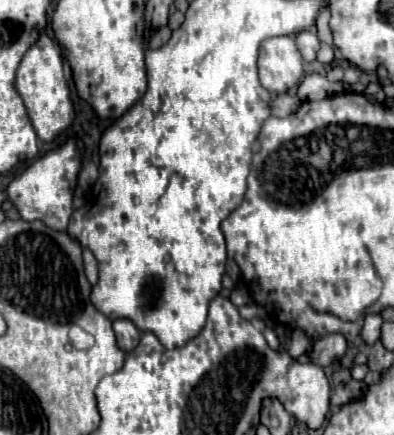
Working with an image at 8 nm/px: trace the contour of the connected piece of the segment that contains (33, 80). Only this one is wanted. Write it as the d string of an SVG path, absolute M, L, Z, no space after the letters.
M42 34L40 40L26 52L18 72L16 72L16 88L26 104L28 116L36 128L36 134L42 142L52 142L60 138L74 122L74 102L70 98L68 80L64 76L64 64L60 56L60 48Z

